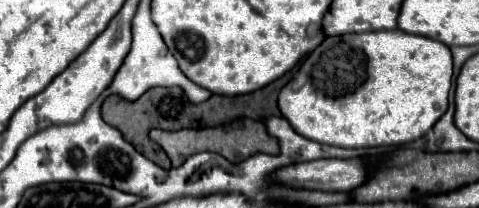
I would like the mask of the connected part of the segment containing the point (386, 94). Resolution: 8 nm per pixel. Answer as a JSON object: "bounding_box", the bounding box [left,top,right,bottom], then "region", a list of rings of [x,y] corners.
{"bounding_box":[278,30,450,148],"region":[[[402,30],[326,38],[280,90],[278,108],[300,136],[340,148],[398,146],[422,138],[448,108],[450,48]]]}

